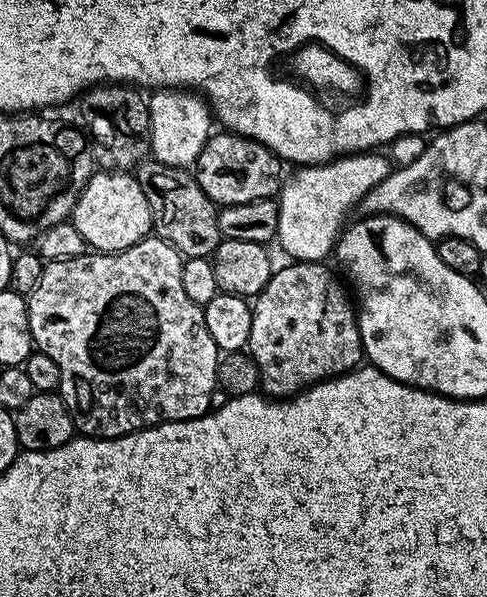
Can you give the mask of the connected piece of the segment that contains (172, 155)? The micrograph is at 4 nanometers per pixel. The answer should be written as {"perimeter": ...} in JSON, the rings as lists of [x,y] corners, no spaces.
{"perimeter":[[[158,89],[149,96],[148,102],[152,158],[161,166],[171,169],[193,168],[212,134],[212,112],[209,102],[201,94],[190,89]]]}

